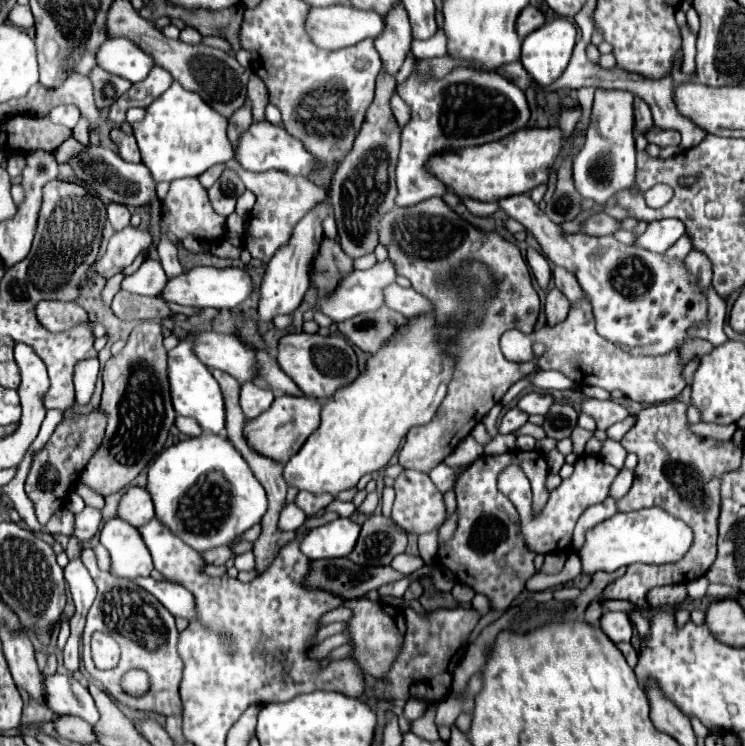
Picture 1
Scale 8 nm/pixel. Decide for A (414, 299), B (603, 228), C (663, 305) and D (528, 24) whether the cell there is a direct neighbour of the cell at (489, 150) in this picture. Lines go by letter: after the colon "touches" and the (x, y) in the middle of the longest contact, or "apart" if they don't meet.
A: apart
B: apart
C: touches (511, 195)
D: apart

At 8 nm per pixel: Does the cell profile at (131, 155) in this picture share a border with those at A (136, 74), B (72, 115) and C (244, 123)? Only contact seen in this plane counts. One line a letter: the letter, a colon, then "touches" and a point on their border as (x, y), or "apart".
A: apart
B: apart
C: apart

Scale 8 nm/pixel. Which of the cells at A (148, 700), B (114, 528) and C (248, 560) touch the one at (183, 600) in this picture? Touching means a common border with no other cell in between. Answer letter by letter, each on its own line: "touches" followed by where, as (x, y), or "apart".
A: touches (153, 597)
B: touches (140, 576)
C: apart

